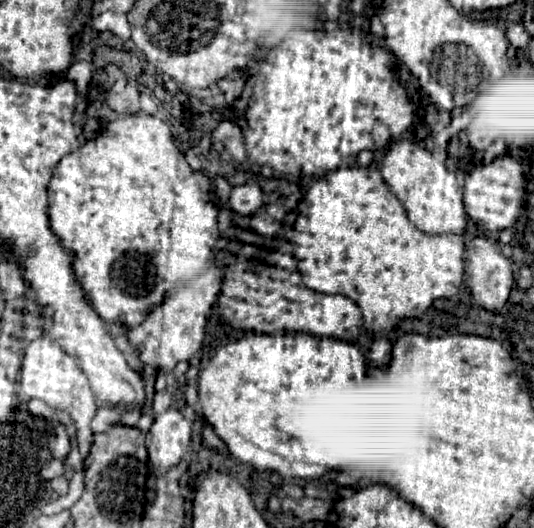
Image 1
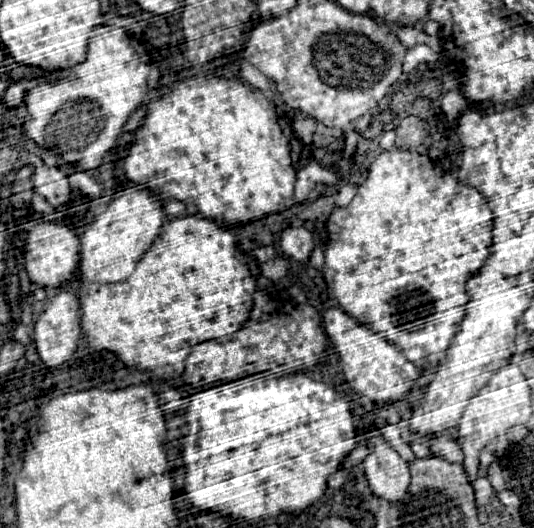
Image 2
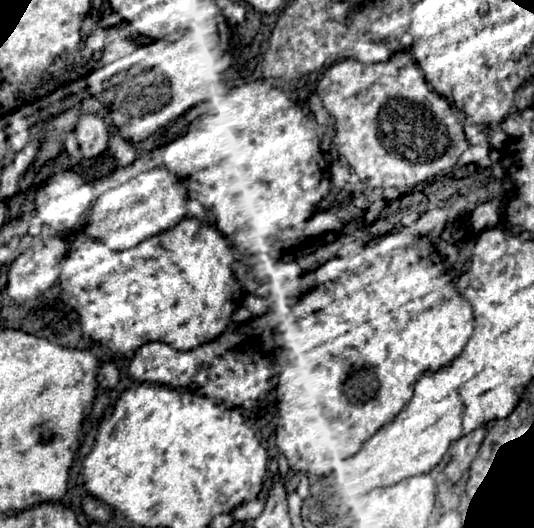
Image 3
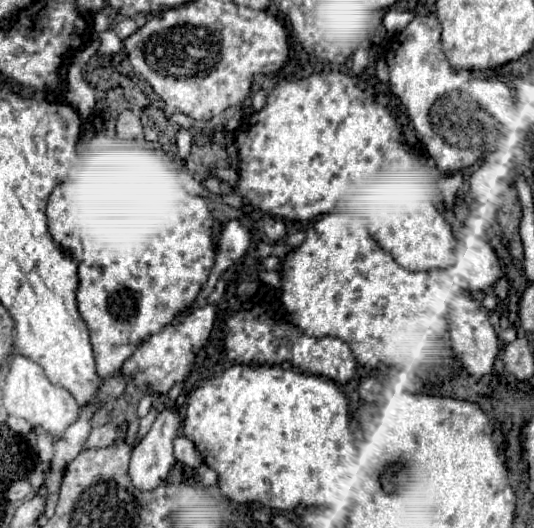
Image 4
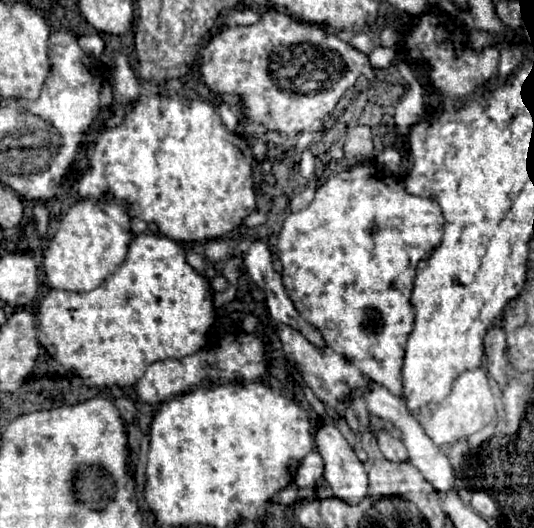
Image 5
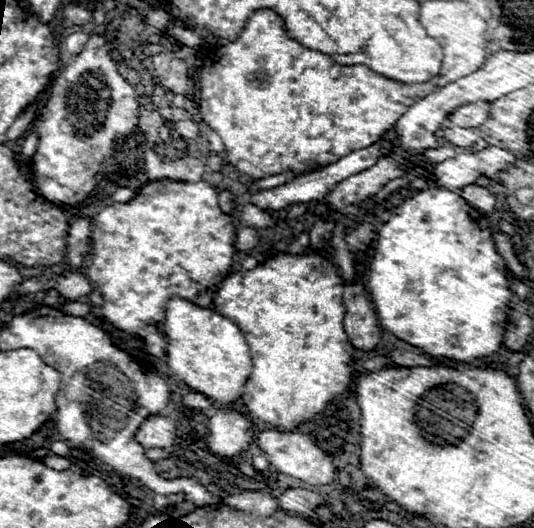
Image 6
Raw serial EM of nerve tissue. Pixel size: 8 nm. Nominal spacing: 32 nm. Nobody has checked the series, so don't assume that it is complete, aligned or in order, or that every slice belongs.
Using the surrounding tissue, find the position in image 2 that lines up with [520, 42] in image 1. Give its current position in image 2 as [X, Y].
[12, 100]

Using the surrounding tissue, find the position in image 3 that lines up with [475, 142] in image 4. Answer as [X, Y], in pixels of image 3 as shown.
[116, 106]

